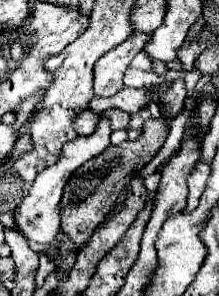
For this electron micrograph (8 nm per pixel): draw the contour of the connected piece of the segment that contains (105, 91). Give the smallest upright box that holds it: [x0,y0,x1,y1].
[94,33,150,97]

